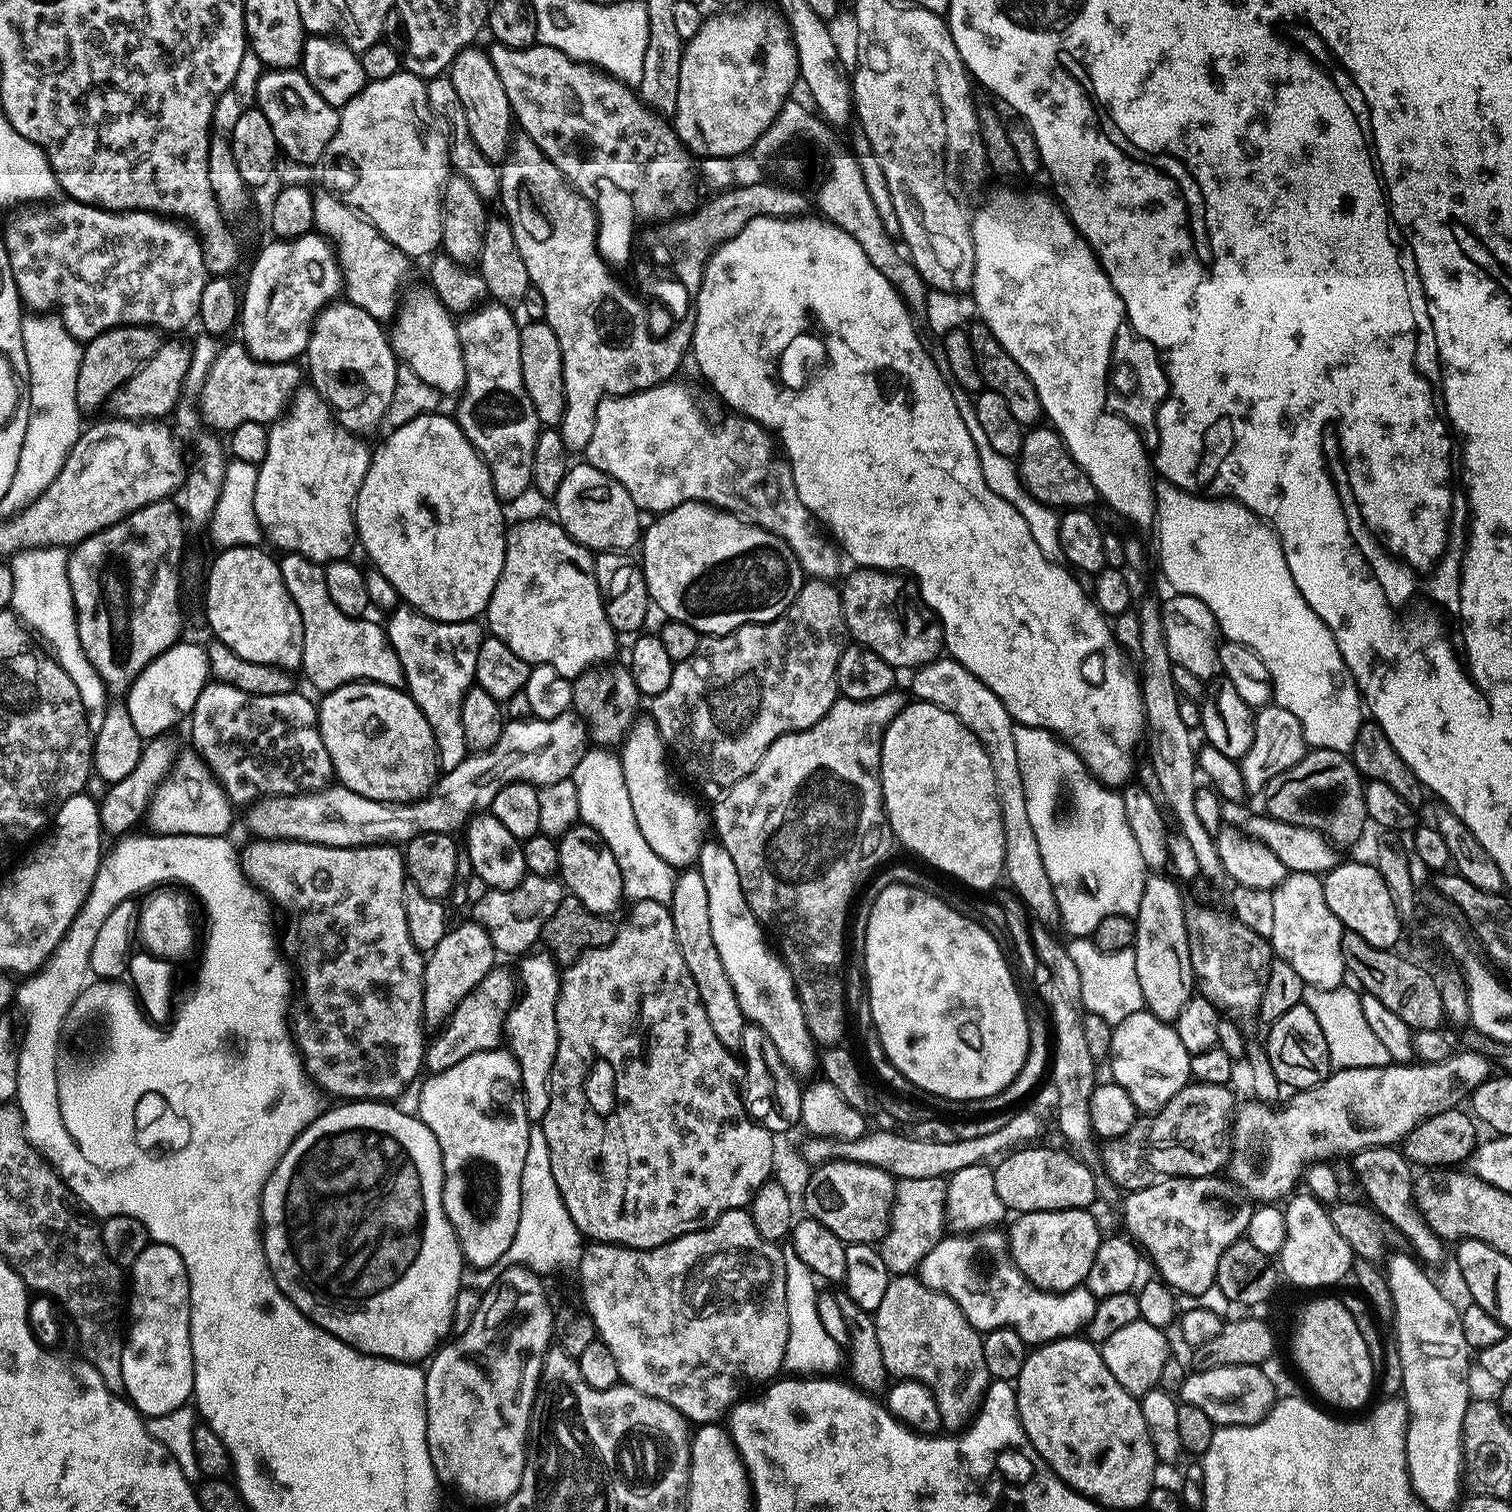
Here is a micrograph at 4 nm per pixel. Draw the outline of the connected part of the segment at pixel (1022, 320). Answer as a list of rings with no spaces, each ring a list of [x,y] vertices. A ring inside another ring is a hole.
[[[996,192],[980,209],[975,209],[972,217],[972,241],[974,242],[974,274],[972,275],[972,286],[970,295],[976,303],[976,315],[998,338],[1002,350],[1018,362],[1018,366],[1034,382],[1034,390],[1038,390],[1038,398],[1044,407],[1044,416],[1047,423],[1055,428],[1056,433],[1064,439],[1064,444],[1068,448],[1069,454],[1078,462],[1080,469],[1090,478],[1090,482],[1096,487],[1097,497],[1101,501],[1105,500],[1118,515],[1124,520],[1129,520],[1132,524],[1137,524],[1140,528],[1151,529],[1156,519],[1156,490],[1154,487],[1154,468],[1150,463],[1150,452],[1144,443],[1142,432],[1130,421],[1124,420],[1120,416],[1106,414],[1105,404],[1107,402],[1108,375],[1112,364],[1112,347],[1115,342],[1115,334],[1118,326],[1126,323],[1124,314],[1124,303],[1114,290],[1110,278],[1102,270],[1100,259],[1094,254],[1094,250],[1082,237],[1079,230],[1072,225],[1072,220],[1064,211],[1061,201],[1055,195],[1044,192]]]

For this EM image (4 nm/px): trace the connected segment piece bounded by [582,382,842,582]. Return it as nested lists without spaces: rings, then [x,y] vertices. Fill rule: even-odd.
[[[676,383],[657,384],[655,388],[632,392],[629,396],[605,396],[596,411],[594,434],[590,434],[582,453],[586,463],[626,486],[626,494],[634,498],[641,513],[659,514],[678,507],[686,500],[703,500],[705,504],[712,504],[724,512],[733,512],[748,523],[757,524],[759,528],[781,536],[790,550],[794,550],[801,570],[809,577],[835,581],[835,576],[841,575],[841,553],[827,535],[820,536],[819,527],[812,528],[813,517],[802,506],[802,498],[798,498],[791,466],[787,459],[772,453],[773,437],[768,429],[757,420],[747,418],[732,418],[736,420],[728,420],[721,428],[712,429],[704,421],[691,394]]]

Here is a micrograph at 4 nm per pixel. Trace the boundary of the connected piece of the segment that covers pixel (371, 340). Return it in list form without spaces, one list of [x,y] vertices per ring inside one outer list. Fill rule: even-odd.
[[[332,302],[320,309],[316,319],[312,321],[312,333],[308,339],[308,351],[306,353],[306,372],[312,375],[311,387],[327,402],[332,409],[336,423],[348,432],[365,434],[377,423],[383,421],[388,413],[390,397],[394,394],[394,382],[398,361],[396,352],[392,348],[392,341],[385,325],[375,320],[366,310],[347,302]]]

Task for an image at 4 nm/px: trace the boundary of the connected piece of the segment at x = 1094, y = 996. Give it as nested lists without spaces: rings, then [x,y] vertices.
[[[1088,938],[1069,939],[1066,947],[1070,962],[1074,962],[1078,970],[1078,978],[1082,982],[1082,1002],[1088,1012],[1098,1014],[1098,1018],[1106,1018],[1108,1024],[1115,1026],[1122,1022],[1122,1018],[1145,1011],[1142,986],[1138,983],[1135,947],[1103,952]]]

